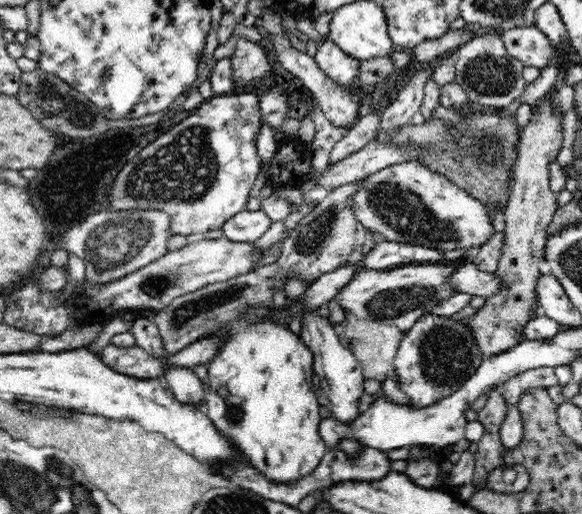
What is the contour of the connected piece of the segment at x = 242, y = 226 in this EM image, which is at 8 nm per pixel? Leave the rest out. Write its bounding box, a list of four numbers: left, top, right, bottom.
[222,210,273,244]

